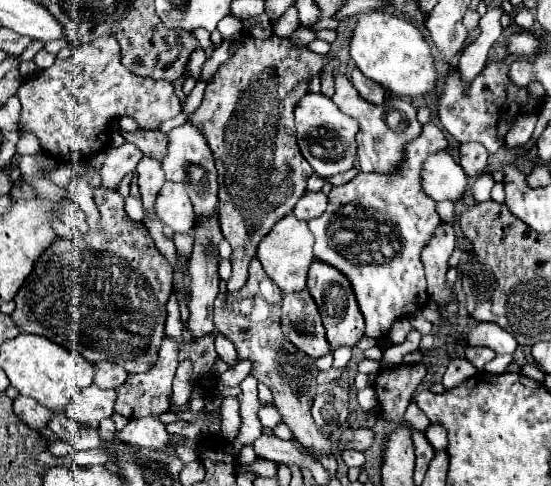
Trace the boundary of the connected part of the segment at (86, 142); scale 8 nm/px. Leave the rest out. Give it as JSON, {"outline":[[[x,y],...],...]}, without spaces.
{"outline":[[[112,32],[82,44],[68,60],[56,60],[48,70],[24,80],[18,88],[22,104],[20,128],[40,138],[42,150],[50,156],[72,156],[78,161],[92,150],[106,150],[110,142],[96,142],[108,122],[120,116],[132,116],[144,130],[158,130],[162,122],[178,116],[182,110],[178,96],[168,80],[136,76],[122,66],[120,46]]]}

